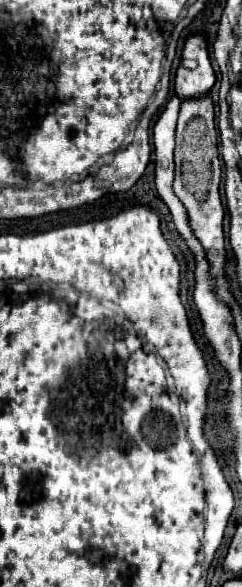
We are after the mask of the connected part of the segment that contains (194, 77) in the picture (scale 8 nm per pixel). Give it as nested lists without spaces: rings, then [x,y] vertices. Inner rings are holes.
[[[202,31],[190,33],[182,49],[182,61],[176,71],[176,95],[180,99],[200,97],[214,85],[214,69],[208,53],[208,39]]]

